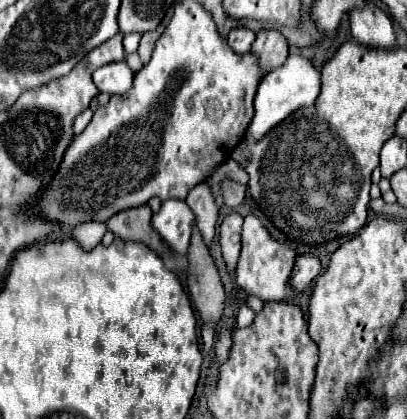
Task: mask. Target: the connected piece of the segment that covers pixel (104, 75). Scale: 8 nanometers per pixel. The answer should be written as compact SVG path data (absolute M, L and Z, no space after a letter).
M125 61L107 63L105 67L99 67L93 73L93 81L99 89L99 93L127 93L133 87L133 71Z

